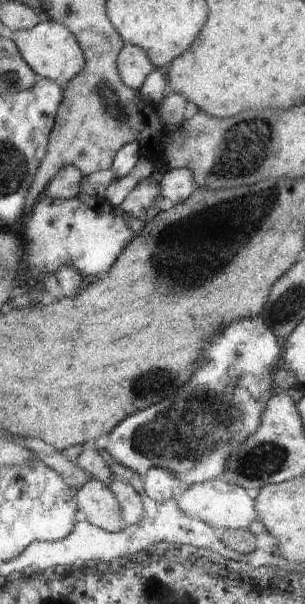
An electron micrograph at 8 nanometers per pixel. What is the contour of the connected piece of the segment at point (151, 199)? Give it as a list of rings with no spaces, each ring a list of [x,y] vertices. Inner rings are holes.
[[[149,176],[138,181],[138,184],[127,194],[118,205],[127,218],[136,217],[138,221],[145,223],[146,213],[158,213],[162,208],[158,204],[159,188]]]

